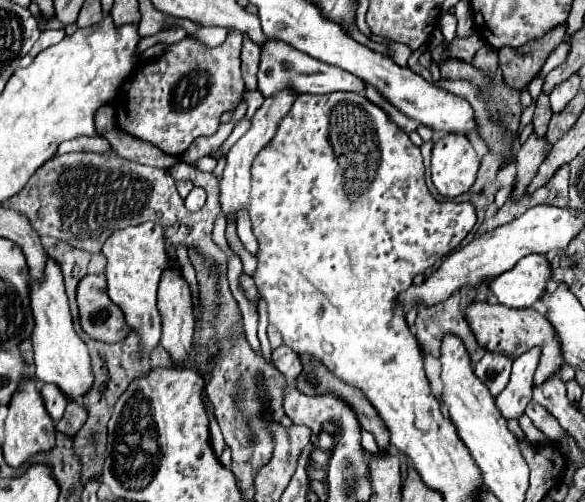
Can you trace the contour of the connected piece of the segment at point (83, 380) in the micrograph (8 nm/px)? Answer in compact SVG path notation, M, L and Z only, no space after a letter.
M48 260L46 276L42 284L30 286L30 300L32 300L32 312L36 328L32 332L32 344L34 344L34 366L36 366L36 380L38 382L50 382L56 384L68 400L82 398L94 384L94 374L90 368L90 354L84 344L84 340L76 334L72 324L72 314L68 306L68 298L64 292L64 280L58 264L54 260Z

